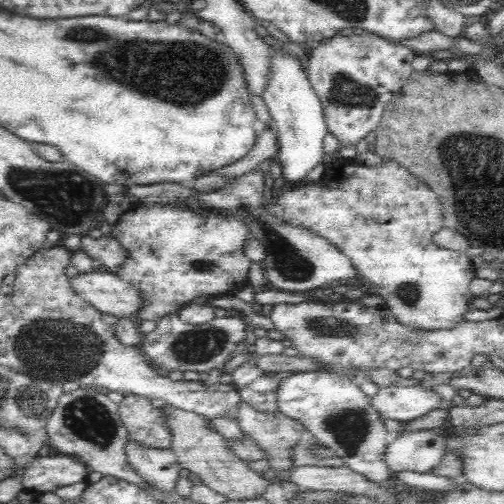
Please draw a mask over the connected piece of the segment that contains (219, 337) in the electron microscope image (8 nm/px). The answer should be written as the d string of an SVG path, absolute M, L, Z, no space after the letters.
M174 313L157 322L154 331L146 333L138 349L153 367L164 366L166 370L192 370L198 374L210 370L223 370L232 358L232 352L243 346L246 332L251 328L249 321L243 316L214 317L210 322L191 325Z

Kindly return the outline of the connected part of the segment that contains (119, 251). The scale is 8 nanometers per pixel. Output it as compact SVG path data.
M105 235L100 238L91 238L90 236L82 237L81 250L94 260L102 262L102 269L108 272L115 268L124 260L124 248L112 236Z

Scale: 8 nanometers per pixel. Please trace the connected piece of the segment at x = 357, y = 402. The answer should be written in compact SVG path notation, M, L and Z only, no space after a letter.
M326 371L295 372L294 376L283 379L282 386L276 394L278 411L288 418L299 420L314 441L334 452L354 472L363 474L368 480L376 482L391 480L393 474L388 471L388 467L384 463L384 452L386 452L388 442L383 418L370 405L370 397L362 392L359 385L359 380L349 376L337 376L336 374L326 373Z

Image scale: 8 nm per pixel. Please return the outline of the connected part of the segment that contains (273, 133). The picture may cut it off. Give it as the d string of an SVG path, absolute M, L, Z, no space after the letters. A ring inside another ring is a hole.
M271 122L271 126L265 128L256 136L254 147L252 147L241 160L224 166L217 172L224 177L240 177L250 173L257 168L261 162L268 158L275 158L278 152L278 130Z

